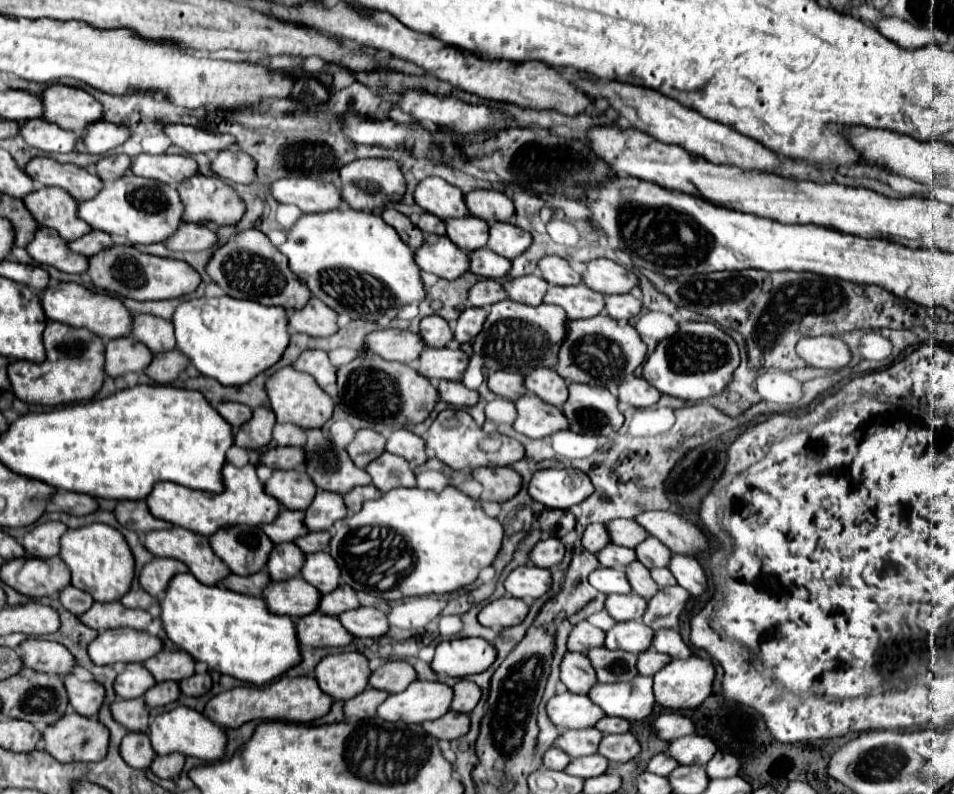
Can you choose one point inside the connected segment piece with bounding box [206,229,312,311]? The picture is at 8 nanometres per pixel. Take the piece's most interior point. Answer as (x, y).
(250, 267)

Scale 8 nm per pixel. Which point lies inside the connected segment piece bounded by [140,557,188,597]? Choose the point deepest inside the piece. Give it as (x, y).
(155, 577)

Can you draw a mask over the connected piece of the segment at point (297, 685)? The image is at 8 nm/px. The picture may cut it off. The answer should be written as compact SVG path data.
M280 677L264 687L234 687L230 691L224 691L208 701L204 715L212 719L214 723L222 727L240 727L248 721L260 719L260 721L294 721L294 723L310 723L314 719L324 717L332 707L332 697L322 693L318 689L318 683L314 677Z

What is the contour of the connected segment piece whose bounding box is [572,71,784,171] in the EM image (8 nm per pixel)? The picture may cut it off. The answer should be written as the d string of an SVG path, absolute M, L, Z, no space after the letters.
M584 71L574 73L572 83L582 89L590 99L604 99L608 101L608 105L618 111L618 115L624 119L624 123L628 123L630 127L636 127L644 133L650 133L652 137L656 137L662 143L674 143L684 147L690 153L696 153L704 159L708 159L710 163L718 163L718 165L738 165L740 169L760 169L760 171L772 171L776 169L784 157L772 153L770 149L766 149L762 143L758 143L752 137L746 137L742 133L738 133L736 129L722 125L718 121L706 119L702 117L698 111L684 107L682 103L678 103L676 99L670 99L666 95L662 95L660 91L654 89L646 89L646 87L638 87L638 85L630 85L630 83L620 83L620 81L602 81L602 79L594 79L590 75L586 75Z

